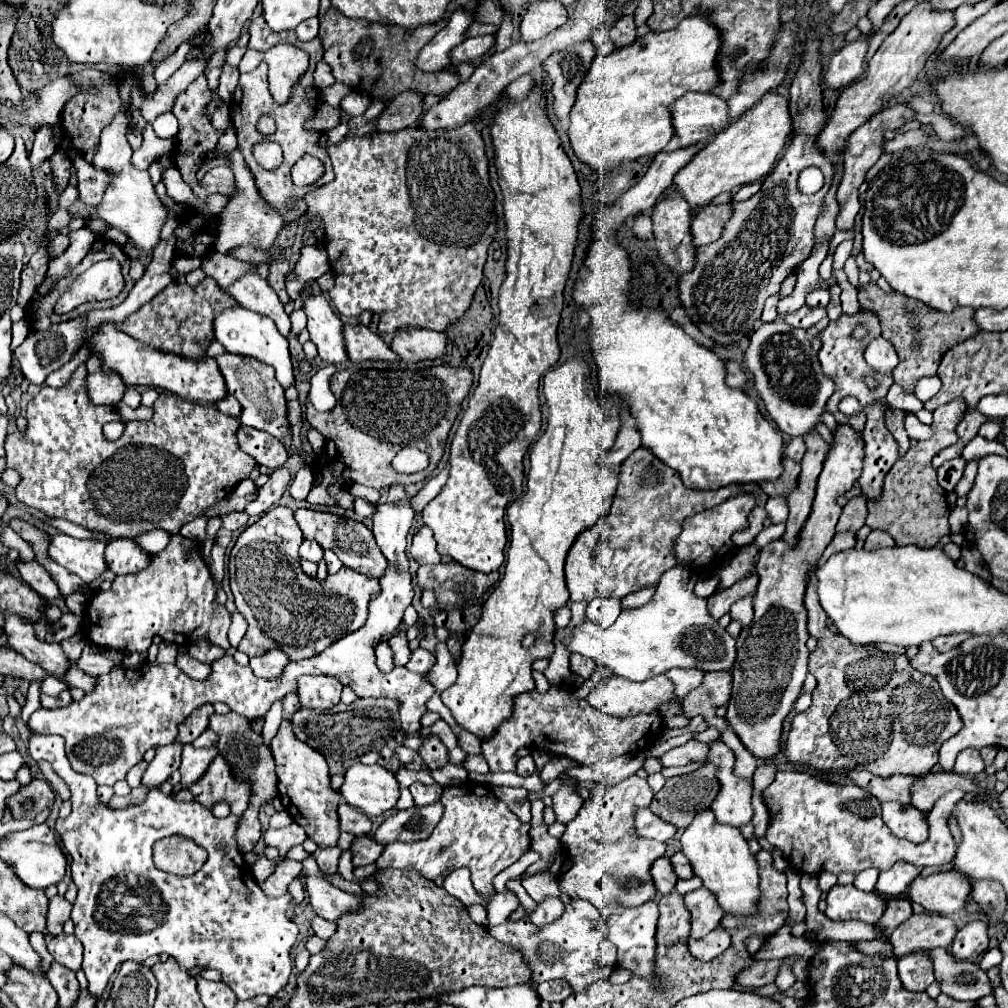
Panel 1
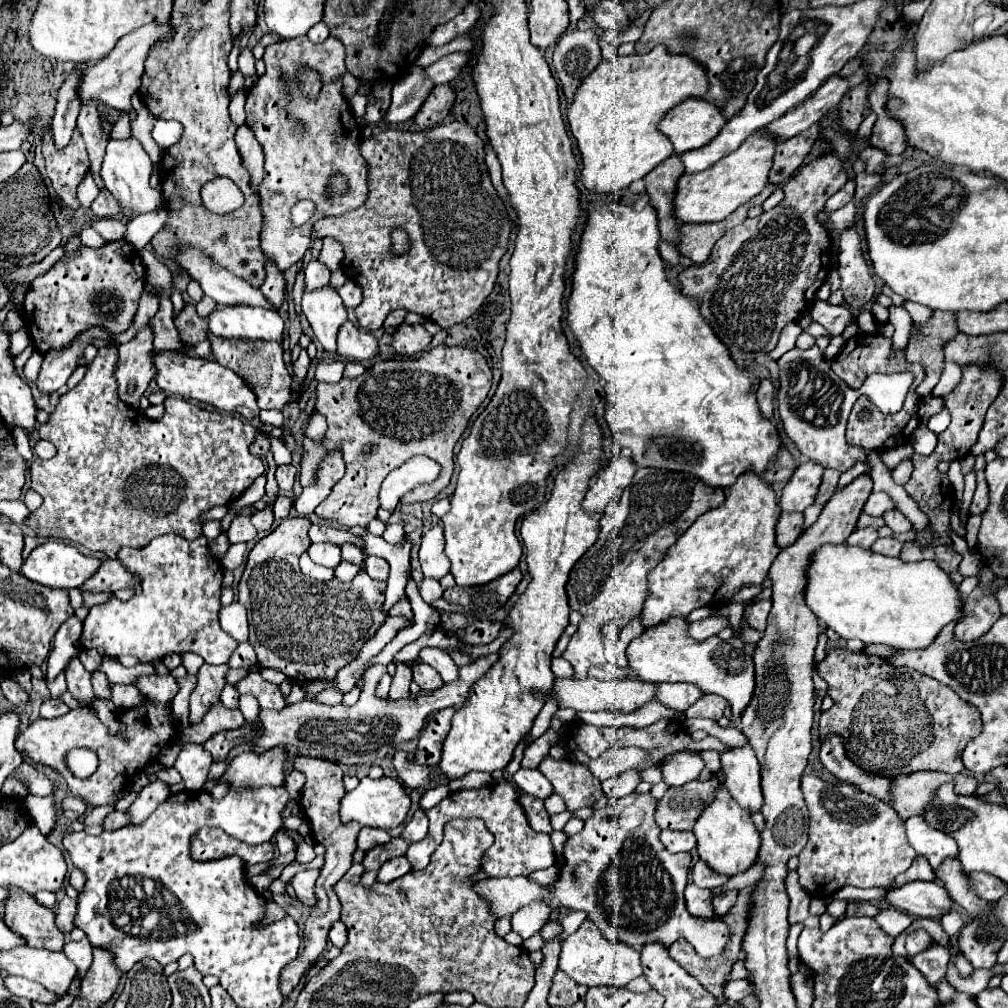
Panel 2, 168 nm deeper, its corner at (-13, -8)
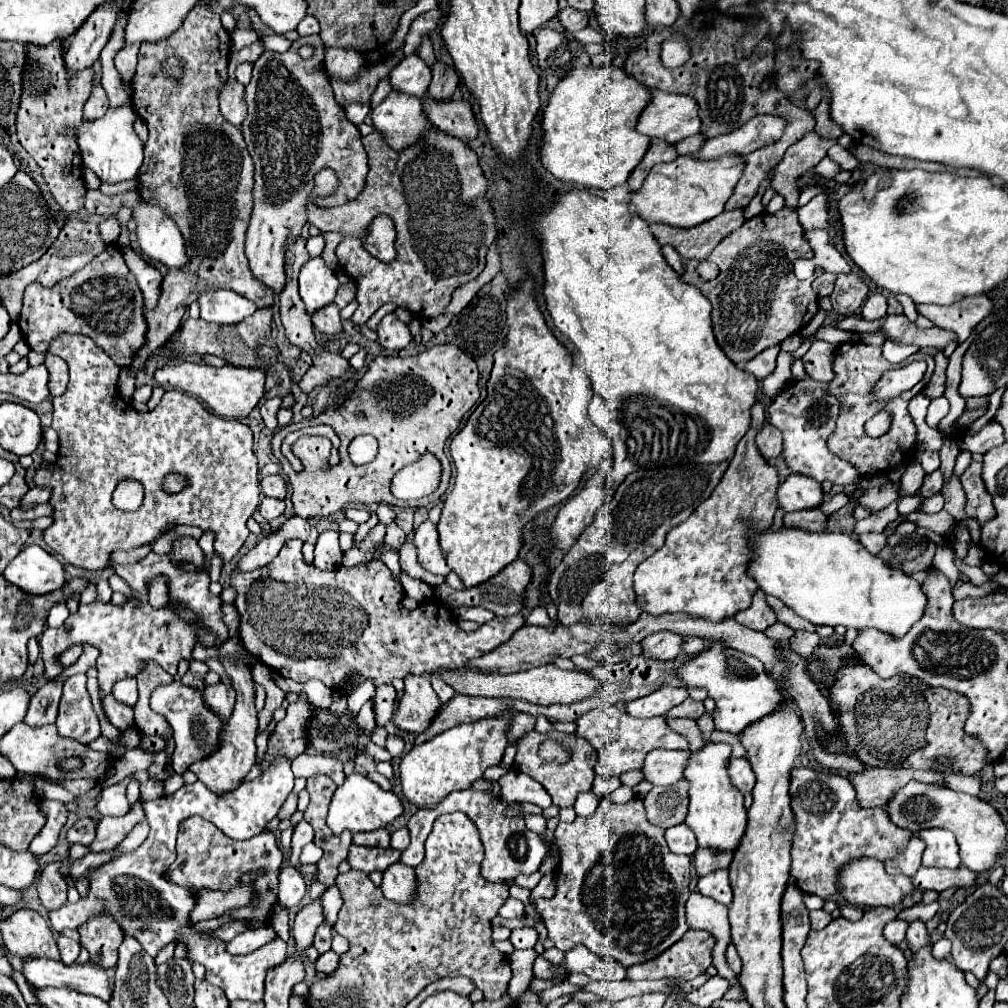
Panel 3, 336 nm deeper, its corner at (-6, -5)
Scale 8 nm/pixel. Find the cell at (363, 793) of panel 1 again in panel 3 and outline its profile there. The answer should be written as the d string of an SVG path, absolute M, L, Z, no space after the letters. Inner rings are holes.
M350 774L350 776L346 776L344 784L336 788L336 792L332 796L326 824L334 834L342 834L344 830L350 830L352 834L372 832L372 830L384 828L400 814L402 814L402 802L394 792L384 792L378 784L374 784L372 780L368 780L362 774Z

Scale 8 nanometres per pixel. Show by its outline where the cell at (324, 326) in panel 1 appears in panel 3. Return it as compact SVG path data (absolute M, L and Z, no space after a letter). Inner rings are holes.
M322 256L308 258L308 262L300 270L300 298L304 300L308 314L332 304L336 290L336 272L326 266Z

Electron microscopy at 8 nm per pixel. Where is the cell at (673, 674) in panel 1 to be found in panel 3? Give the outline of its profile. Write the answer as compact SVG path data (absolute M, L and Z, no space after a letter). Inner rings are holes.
M664 686L662 690L656 690L656 694L648 694L644 698L632 700L626 704L626 714L634 718L652 718L652 716L662 716L670 708L678 706L684 702L688 696L686 688L672 688Z

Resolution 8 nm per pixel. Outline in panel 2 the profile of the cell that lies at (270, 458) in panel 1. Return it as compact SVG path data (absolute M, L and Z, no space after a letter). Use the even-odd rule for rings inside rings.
M291 463L277 467L275 479L277 479L281 491L289 491L289 489L293 487L293 483L295 483L295 473L297 473L297 469L295 469Z

